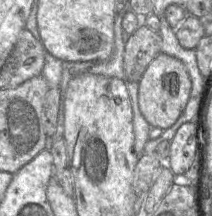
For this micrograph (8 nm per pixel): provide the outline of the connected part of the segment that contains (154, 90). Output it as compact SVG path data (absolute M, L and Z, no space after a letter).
M160 52L148 65L138 84L138 104L145 120L152 128L170 128L184 111L192 90L185 64L176 57Z

